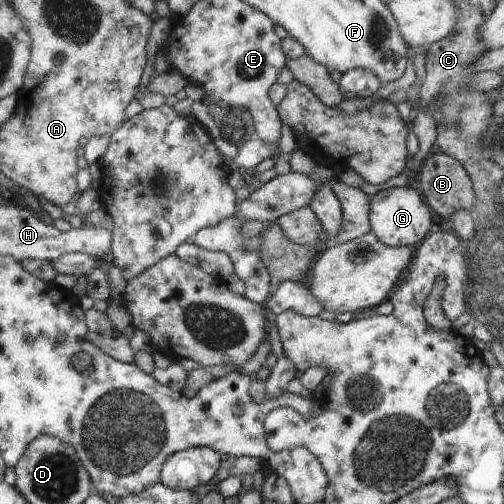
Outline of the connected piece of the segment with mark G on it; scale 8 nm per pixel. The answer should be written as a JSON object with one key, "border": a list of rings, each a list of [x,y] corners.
{"border":[[[414,184],[391,187],[369,196],[369,232],[388,247],[412,247],[425,237],[431,226],[431,213]]]}

